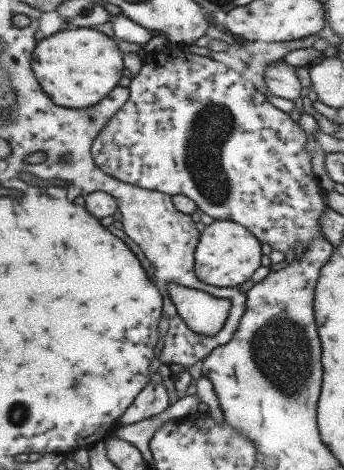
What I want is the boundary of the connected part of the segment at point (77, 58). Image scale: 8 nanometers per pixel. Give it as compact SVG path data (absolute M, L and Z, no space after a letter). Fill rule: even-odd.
M92 27L58 31L41 40L32 54L37 62L31 69L39 86L56 106L64 108L88 108L101 103L119 84L125 68L117 39Z

